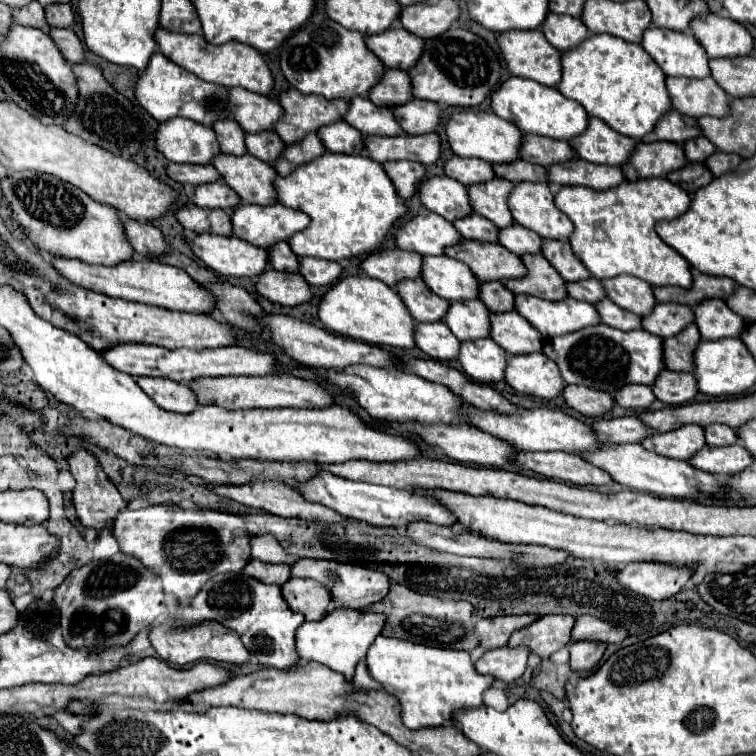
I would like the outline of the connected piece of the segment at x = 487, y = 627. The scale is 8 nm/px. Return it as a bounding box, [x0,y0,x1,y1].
[474,614,538,650]

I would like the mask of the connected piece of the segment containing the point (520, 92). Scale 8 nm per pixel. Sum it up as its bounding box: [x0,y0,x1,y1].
[492,76,590,142]

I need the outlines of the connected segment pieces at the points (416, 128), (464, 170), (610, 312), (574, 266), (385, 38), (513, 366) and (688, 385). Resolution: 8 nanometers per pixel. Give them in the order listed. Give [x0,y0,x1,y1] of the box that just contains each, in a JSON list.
[[392,100,442,134],[444,156,496,186],[596,298,642,332],[544,240,590,282],[366,26,424,70],[506,352,566,400],[652,370,698,406]]

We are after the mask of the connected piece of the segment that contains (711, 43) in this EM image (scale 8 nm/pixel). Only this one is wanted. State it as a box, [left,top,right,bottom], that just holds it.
[690,12,754,58]

